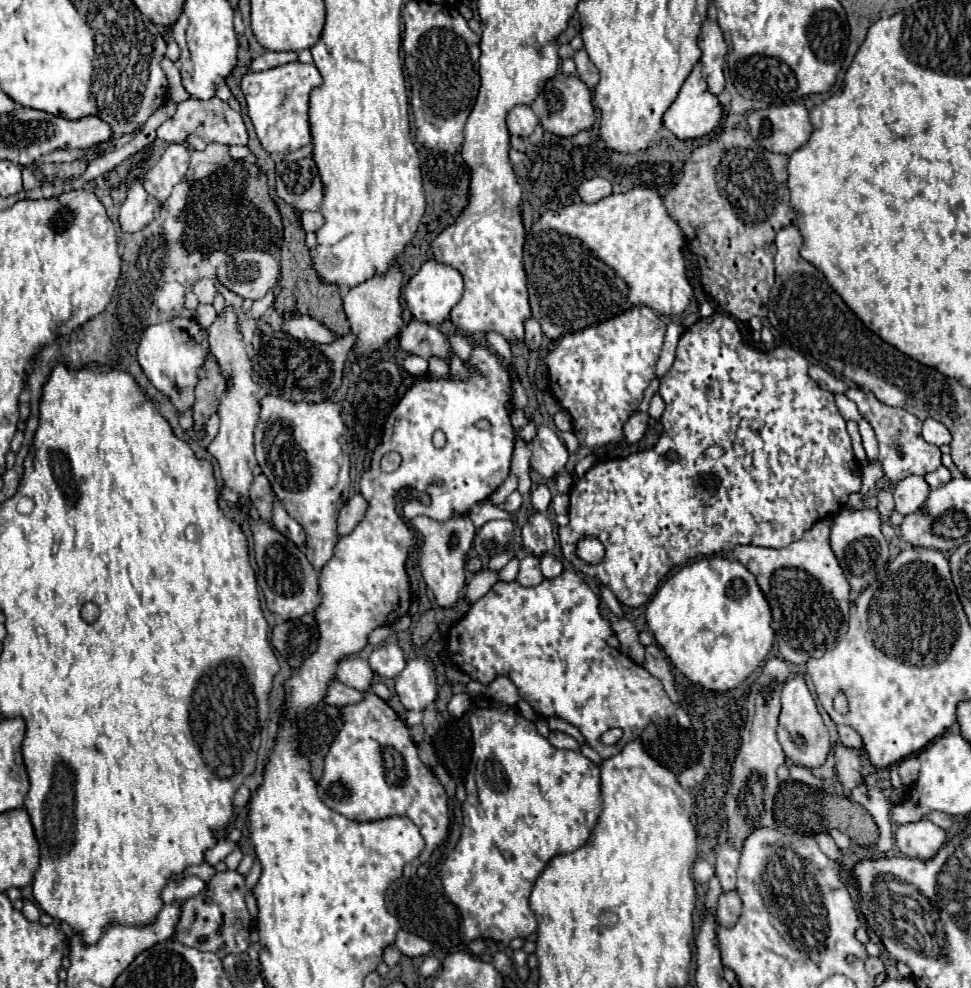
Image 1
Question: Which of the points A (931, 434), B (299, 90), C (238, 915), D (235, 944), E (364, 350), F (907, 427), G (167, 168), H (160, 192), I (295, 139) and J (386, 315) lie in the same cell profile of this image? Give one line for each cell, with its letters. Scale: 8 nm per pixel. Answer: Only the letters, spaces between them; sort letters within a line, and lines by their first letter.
A
B I
C D
E J
F
G H

